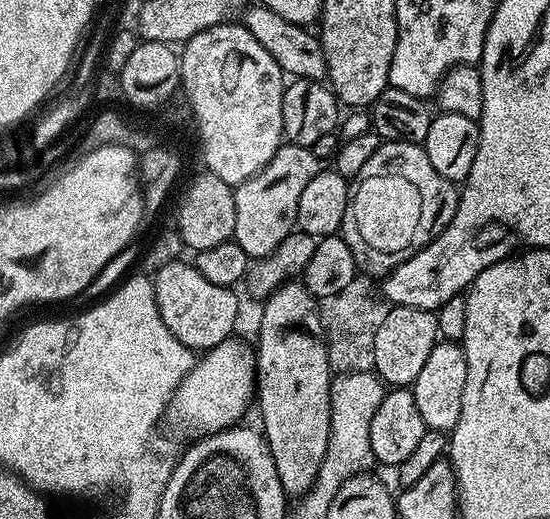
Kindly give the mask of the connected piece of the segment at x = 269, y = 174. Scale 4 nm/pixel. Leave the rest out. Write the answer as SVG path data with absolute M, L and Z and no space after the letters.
M284 143L264 169L234 186L237 227L233 240L239 244L241 251L245 251L247 258L266 257L297 229L295 220L301 191L305 191L305 183L309 183L309 179L313 179L320 168L319 158L308 146Z

